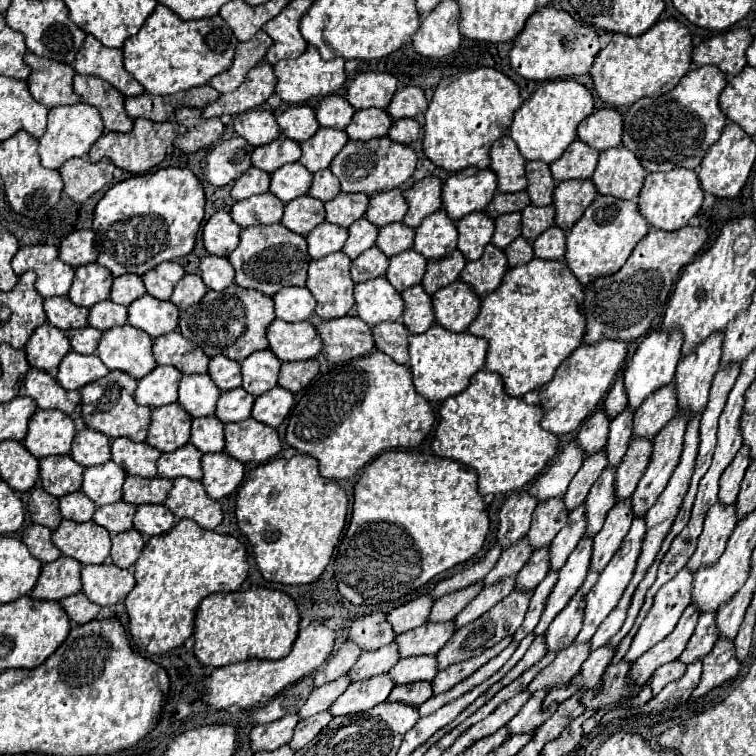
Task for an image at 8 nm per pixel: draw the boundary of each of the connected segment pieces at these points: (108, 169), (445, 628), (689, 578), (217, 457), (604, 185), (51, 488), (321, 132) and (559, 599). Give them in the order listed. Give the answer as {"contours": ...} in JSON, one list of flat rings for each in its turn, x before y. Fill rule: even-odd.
{"contours":[[[80,156,64,162,58,172,64,180,64,192,70,196,70,200,84,202,112,182,114,166,108,158,92,164,86,156]],[[426,622,410,632,396,636,396,644,400,648,400,656,418,656,418,654,438,654,442,646,454,636,454,622]],[[682,568,676,578,666,582,654,596,654,604,636,632,632,646,624,660,634,662,654,644,664,640,678,624,682,612,690,606,690,590,694,586,694,576,690,570]],[[226,452,204,454,202,456,202,486,210,498,224,498,232,494,242,478,244,478,244,464,228,456]],[[620,146,600,152,592,182,604,196,632,200,640,194,644,176,646,170,640,166,638,158,630,150]],[[50,456,40,460,42,488,56,498,80,490,82,472,84,468,80,464,74,464,70,456]],[[318,128,318,132,310,140,300,144,302,148,300,164,310,172,326,170,332,158,346,146,346,142,348,142,348,136,342,130]],[[582,538,566,564,560,570,560,578,548,596,546,608,542,612,542,618,534,630,536,636,544,634,554,620,554,616,564,610,564,606,570,602,570,598,576,594,576,590,582,586,588,570,590,570,590,558,592,558,592,538]]]}

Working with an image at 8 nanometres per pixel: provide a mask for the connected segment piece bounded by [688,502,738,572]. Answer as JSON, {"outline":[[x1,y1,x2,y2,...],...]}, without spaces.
{"outline":[[716,502,706,514,704,530,700,534,698,548,688,562,688,568,694,572,702,564,706,564,706,566,714,564,722,556,722,552,726,548,726,542,732,536,736,524,738,524,736,504,726,506,722,502]]}

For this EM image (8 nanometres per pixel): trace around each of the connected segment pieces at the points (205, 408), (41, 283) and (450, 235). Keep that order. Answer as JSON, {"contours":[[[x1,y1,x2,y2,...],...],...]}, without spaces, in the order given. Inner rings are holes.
{"contours":[[[208,374,182,376,178,388,178,404,192,416,214,416,220,390]],[[46,244,22,246,12,258,12,268,18,276,34,270,36,290,43,298,67,296,74,278,74,270,58,258,58,248]],[[440,208,426,216,416,228,414,250,418,250,426,260,444,258,456,250,456,224,448,218,446,210]]]}

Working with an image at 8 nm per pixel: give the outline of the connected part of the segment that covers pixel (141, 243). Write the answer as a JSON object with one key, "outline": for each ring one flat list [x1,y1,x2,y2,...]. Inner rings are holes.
{"outline":[[162,168,156,172,148,172,144,176,132,176,124,182,114,184,102,200,94,208,92,230,98,242,98,264,108,268,112,276,122,274,146,274,154,266,166,260,176,260,186,256,196,242,196,234,200,230,200,222,204,218,204,190,200,180,188,168]]}

